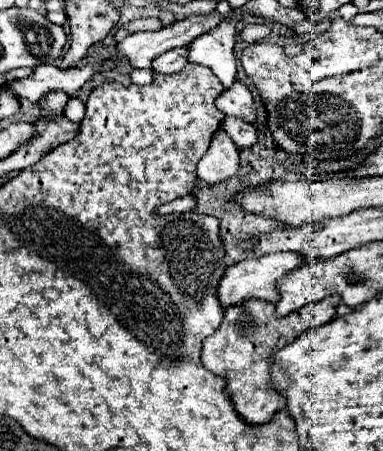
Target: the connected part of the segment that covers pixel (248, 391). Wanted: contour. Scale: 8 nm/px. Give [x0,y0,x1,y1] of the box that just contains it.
[202,295,340,425]

